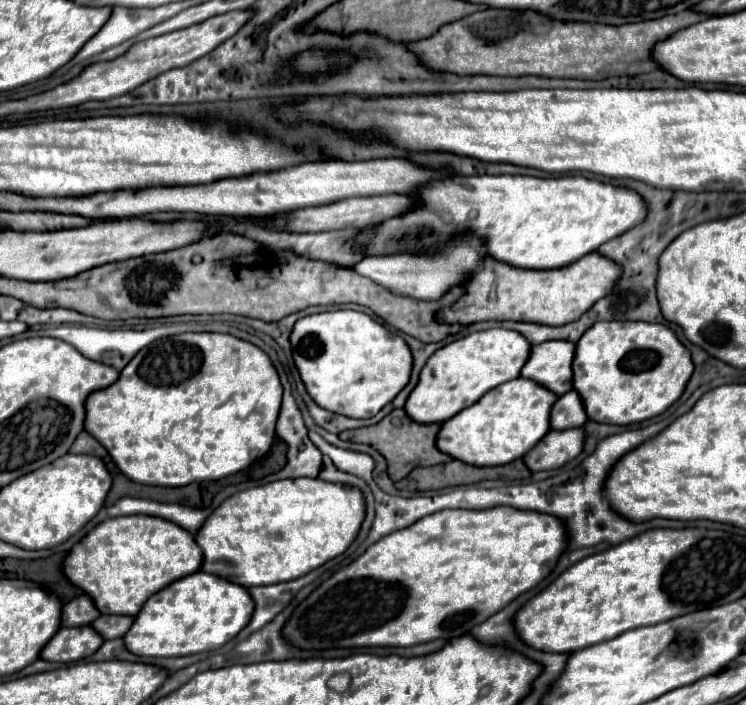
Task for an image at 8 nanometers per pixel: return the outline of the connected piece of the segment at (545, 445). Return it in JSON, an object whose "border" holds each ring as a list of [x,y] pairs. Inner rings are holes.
{"border":[[[571,428],[563,432],[547,432],[539,444],[523,456],[523,462],[531,472],[555,470],[569,460],[577,458],[583,450],[583,428]]]}

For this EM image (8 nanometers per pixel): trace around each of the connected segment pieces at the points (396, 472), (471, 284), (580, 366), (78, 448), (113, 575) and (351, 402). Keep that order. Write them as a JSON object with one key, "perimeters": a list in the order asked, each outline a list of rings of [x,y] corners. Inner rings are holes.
{"perimeters":[[[[393,410],[379,424],[369,426],[369,428],[345,430],[339,434],[339,438],[351,440],[351,442],[363,442],[363,444],[373,446],[377,452],[381,452],[387,460],[389,478],[393,482],[397,482],[397,480],[405,478],[417,466],[435,466],[435,464],[445,464],[451,460],[447,454],[439,452],[435,446],[435,436],[439,432],[439,426],[441,424],[417,424],[405,414],[405,410]]],[[[587,254],[569,266],[555,270],[523,270],[509,264],[497,262],[493,258],[483,260],[483,268],[463,284],[465,294],[451,306],[437,310],[435,320],[445,324],[473,324],[481,320],[517,320],[517,322],[537,322],[545,326],[563,326],[579,320],[597,300],[613,290],[621,268],[599,256]]],[[[597,322],[575,344],[573,388],[579,392],[589,420],[603,424],[637,424],[665,412],[685,390],[693,374],[689,350],[677,340],[675,332],[665,324],[651,322]]],[[[81,432],[75,440],[75,444],[71,446],[71,454],[93,454],[93,456],[99,456],[99,458],[105,458],[107,456],[107,450],[87,432]]],[[[155,516],[109,518],[89,530],[67,554],[63,574],[81,588],[101,614],[137,616],[149,596],[201,568],[203,552],[181,526]]],[[[333,310],[323,314],[311,314],[293,326],[289,336],[293,348],[293,360],[299,370],[299,376],[309,392],[309,396],[325,410],[343,414],[349,418],[371,418],[385,404],[389,404],[409,382],[409,372],[413,358],[405,340],[397,334],[391,334],[385,326],[375,322],[371,316],[355,310]]]]}

